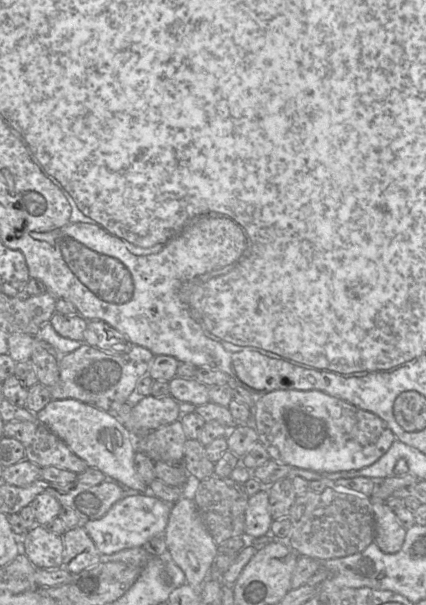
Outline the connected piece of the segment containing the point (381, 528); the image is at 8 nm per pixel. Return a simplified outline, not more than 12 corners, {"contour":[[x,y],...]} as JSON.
{"contour":[[373,501],[374,542],[397,553],[406,531],[384,501]]}

